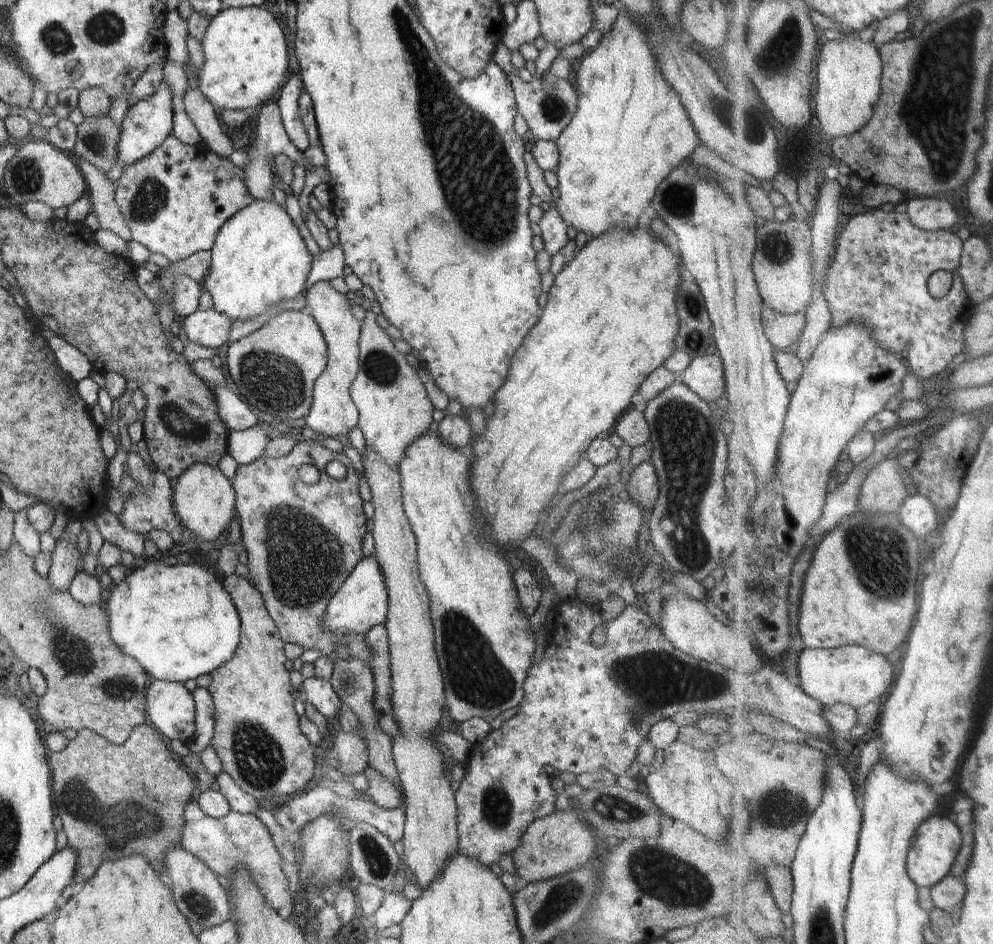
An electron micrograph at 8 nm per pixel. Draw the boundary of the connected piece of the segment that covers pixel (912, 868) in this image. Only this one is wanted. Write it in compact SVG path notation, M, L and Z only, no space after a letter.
M938 815L928 818L920 826L909 854L908 870L912 880L920 886L931 889L938 883L942 883L951 874L952 867L955 866L956 859L959 858L960 850L962 850L962 844L964 844L962 832L951 817Z

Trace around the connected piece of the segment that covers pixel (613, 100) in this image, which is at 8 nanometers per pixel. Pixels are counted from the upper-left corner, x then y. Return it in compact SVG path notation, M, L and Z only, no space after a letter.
M618 9L618 16L612 24L612 28L603 35L603 38L598 45L598 48L592 49L592 52L580 62L580 68L573 74L574 90L578 94L578 106L576 106L576 114L572 116L572 122L564 128L560 137L555 141L559 151L559 164L556 168L556 177L558 180L558 196L556 204L558 204L558 215L562 218L565 224L570 224L574 228L574 234L582 232L586 234L586 241L612 230L612 228L636 228L639 224L639 219L644 214L644 210L650 206L654 194L658 186L672 173L674 168L680 167L684 162L690 159L696 146L701 144L699 136L690 122L690 116L684 108L684 104L680 102L678 92L672 90L672 84L666 82L666 78L660 72L658 60L652 52L652 44L648 44L648 34L644 32L644 28L624 10Z

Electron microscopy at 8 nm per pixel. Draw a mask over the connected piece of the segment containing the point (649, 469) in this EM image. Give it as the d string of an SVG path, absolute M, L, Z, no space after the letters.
M644 462L636 466L636 469L627 473L627 495L638 502L638 506L644 506L651 510L659 494L658 474L652 466L652 462Z

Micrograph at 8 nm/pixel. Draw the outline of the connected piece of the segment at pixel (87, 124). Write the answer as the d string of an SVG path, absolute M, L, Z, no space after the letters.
M109 114L96 118L86 116L78 126L78 140L73 153L107 173L118 160L120 132L121 126L114 123Z

